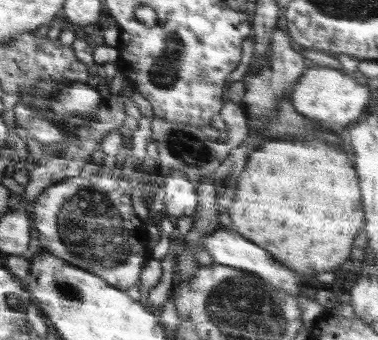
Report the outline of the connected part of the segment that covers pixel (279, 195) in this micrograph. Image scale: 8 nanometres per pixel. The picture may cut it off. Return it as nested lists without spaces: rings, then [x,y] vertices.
[[[324,139],[266,142],[251,152],[238,178],[238,192],[229,210],[234,230],[266,246],[290,270],[330,272],[348,260],[354,238],[362,230],[358,180],[344,150],[328,146]]]

